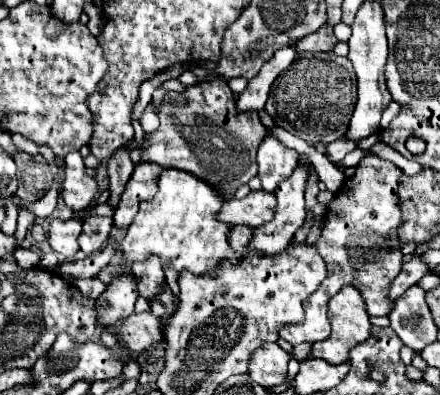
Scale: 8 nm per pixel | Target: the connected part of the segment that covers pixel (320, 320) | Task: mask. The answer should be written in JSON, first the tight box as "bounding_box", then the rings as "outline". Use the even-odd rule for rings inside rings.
{"bounding_box":[279,154,403,344],"outline":[[[367,154],[357,172],[351,178],[345,178],[341,190],[335,194],[331,204],[327,206],[325,222],[321,236],[317,240],[317,252],[327,264],[327,278],[321,286],[303,302],[305,320],[295,324],[283,324],[279,328],[279,336],[289,344],[301,342],[319,342],[329,338],[329,320],[327,320],[327,302],[335,296],[345,284],[353,284],[361,290],[365,298],[367,312],[371,316],[387,316],[393,308],[391,300],[387,300],[387,288],[391,280],[401,270],[401,248],[399,248],[399,176],[403,172],[373,154]],[[377,228],[389,228],[389,234],[379,234]]]}

